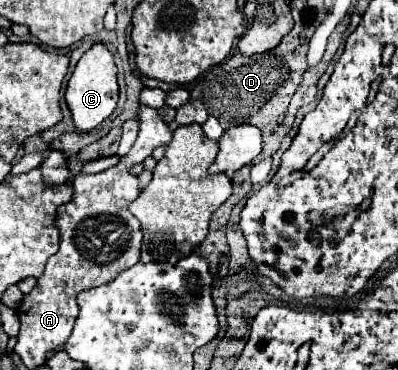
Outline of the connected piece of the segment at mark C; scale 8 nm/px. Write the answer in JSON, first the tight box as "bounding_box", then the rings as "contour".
{"bounding_box":[65,44,119,132],"contour":[[[93,44],[77,62],[75,72],[69,78],[67,90],[65,90],[65,100],[77,130],[89,132],[97,124],[101,124],[105,118],[109,118],[117,106],[117,98],[119,98],[119,86],[117,86],[117,68],[115,68],[113,56],[103,44]]]}

